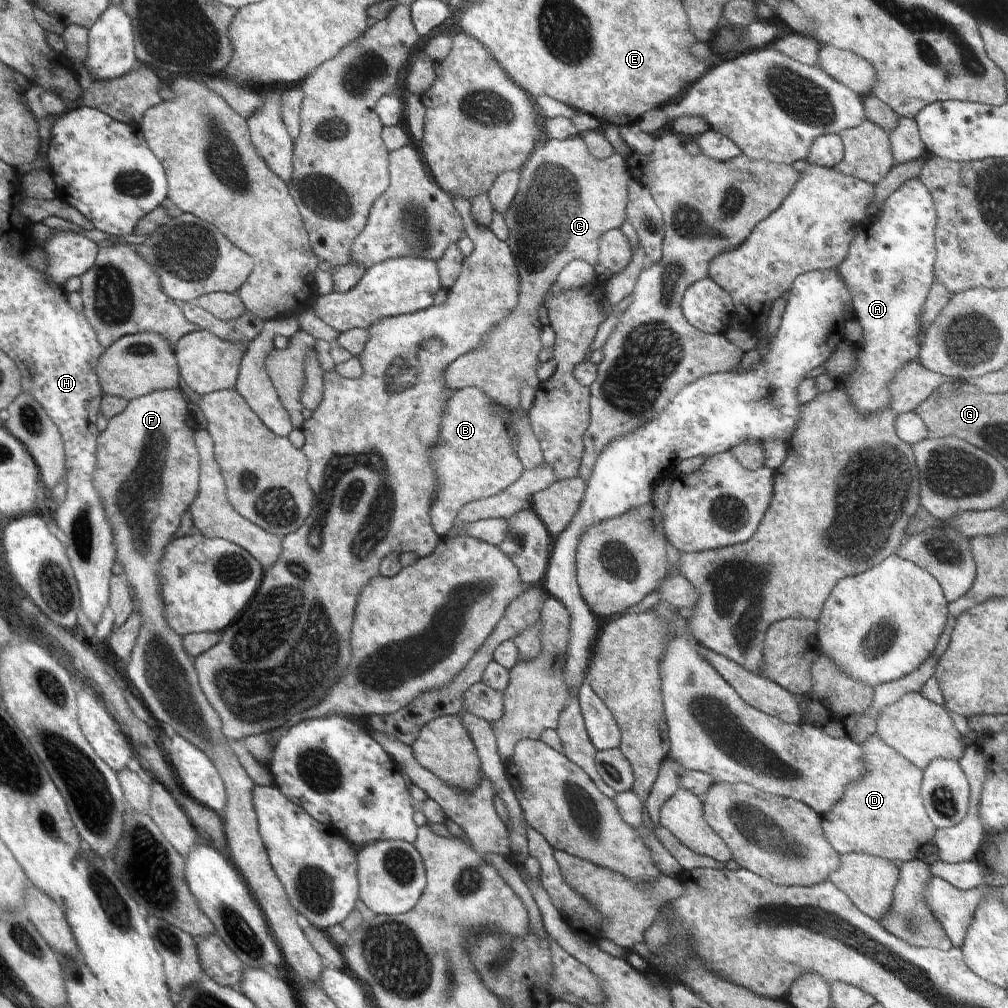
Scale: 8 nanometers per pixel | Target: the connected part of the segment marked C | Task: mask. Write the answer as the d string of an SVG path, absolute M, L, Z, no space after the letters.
M581 136L566 140L545 138L543 146L533 150L519 173L520 184L516 196L504 216L509 226L509 237L505 243L515 256L519 272L518 304L502 323L487 334L480 348L460 355L445 370L445 386L448 389L479 388L496 404L510 411L519 407L521 386L527 384L537 388L540 383L535 366L538 362L538 352L543 348L540 342L542 326L538 316L538 307L543 304L543 296L569 262L576 259L587 262L590 266L598 262L600 235L610 229L619 229L626 220L627 182L632 178L628 171L626 156L616 153L609 159L596 160Z

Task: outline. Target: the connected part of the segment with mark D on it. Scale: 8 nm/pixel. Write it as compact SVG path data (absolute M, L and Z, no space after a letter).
M877 732L869 735L861 745L863 762L867 765L867 771L858 780L848 783L840 800L822 816L822 820L824 820L822 822L823 835L840 855L859 852L874 854L876 857L888 858L888 860L896 858L900 858L904 862L914 860L917 858L919 848L924 843L932 841L937 831L922 806L923 771L888 746L877 735Z

